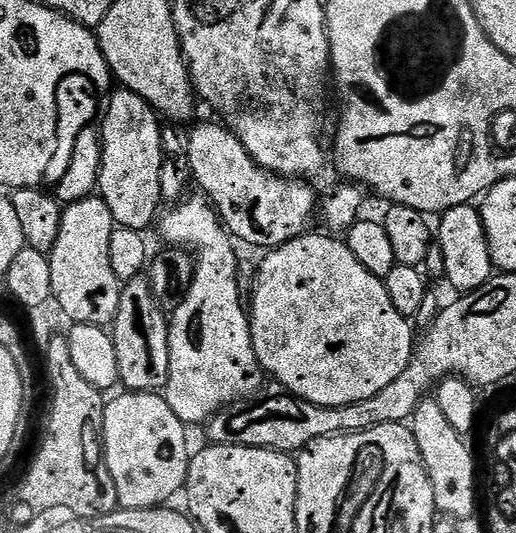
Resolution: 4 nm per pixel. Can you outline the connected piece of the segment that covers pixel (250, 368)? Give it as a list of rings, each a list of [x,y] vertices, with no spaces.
[[[203,194],[195,195],[173,203],[169,207],[172,209],[168,213],[165,211],[158,220],[160,236],[165,240],[163,243],[193,253],[196,262],[196,273],[188,296],[170,316],[170,370],[168,385],[162,390],[164,401],[168,403],[170,410],[174,410],[174,414],[178,414],[178,418],[186,426],[200,423],[203,425],[228,405],[256,394],[251,392],[259,390],[260,376],[262,377],[262,369],[252,345],[250,316],[246,311],[245,301],[244,304],[240,301],[240,276],[236,273],[237,245],[226,231],[224,221],[212,207],[208,197]]]

